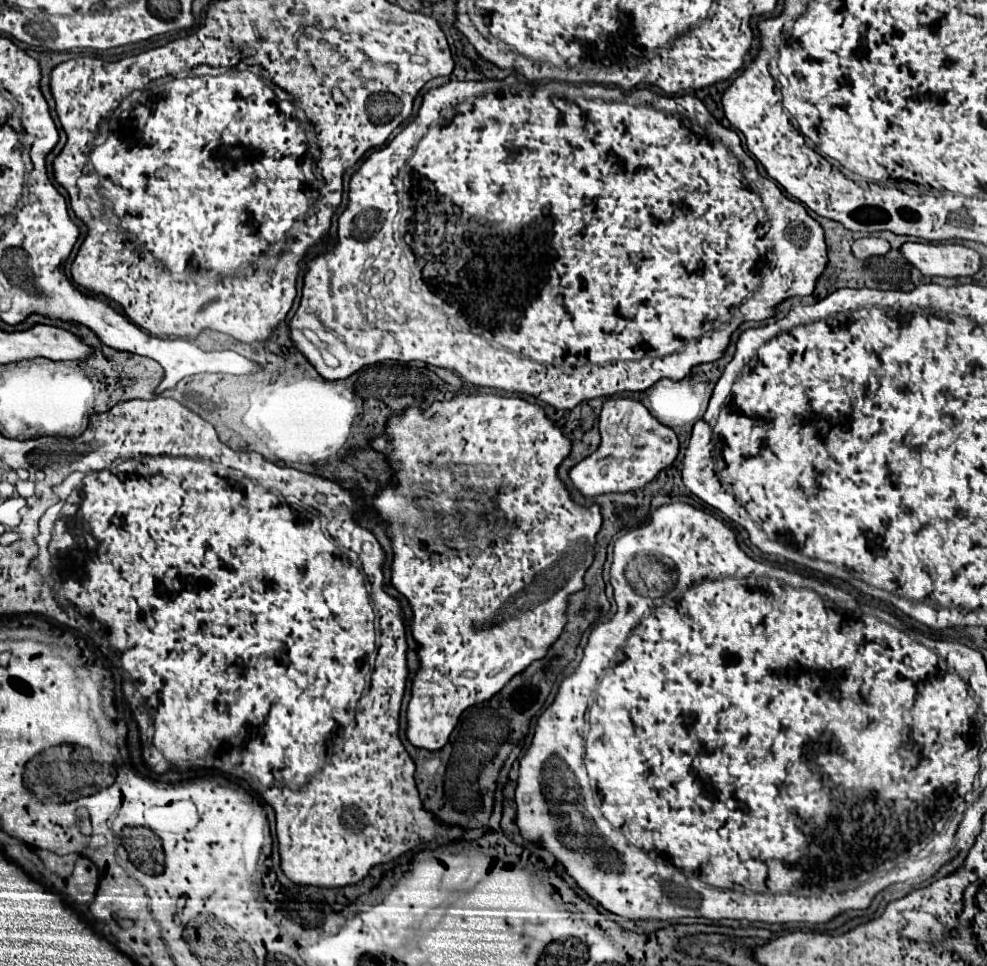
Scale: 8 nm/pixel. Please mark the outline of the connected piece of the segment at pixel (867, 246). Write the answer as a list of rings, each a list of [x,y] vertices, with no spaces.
[[[868,236],[868,238],[860,238],[852,244],[852,252],[856,258],[866,260],[870,256],[882,256],[890,250],[890,244],[884,238],[878,236]]]

